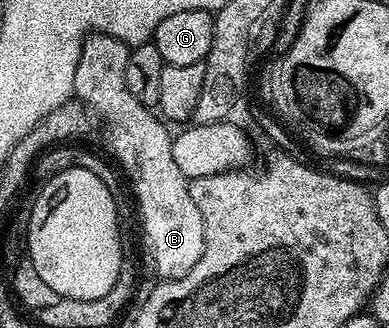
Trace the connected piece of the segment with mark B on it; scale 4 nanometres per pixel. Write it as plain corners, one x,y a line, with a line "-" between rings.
92,32
83,41
75,71
74,95
94,115
96,112
111,131
107,144
115,155
114,163
123,167
122,175
131,179
139,216
143,219
143,240
160,277
180,280
197,266
203,253
203,219
197,206
193,206
188,177
183,176
181,166
173,162
173,136
167,133
168,125
152,109
137,102
137,98
129,94
129,86
125,86
125,62
129,62
130,53
131,48
125,42
104,32

